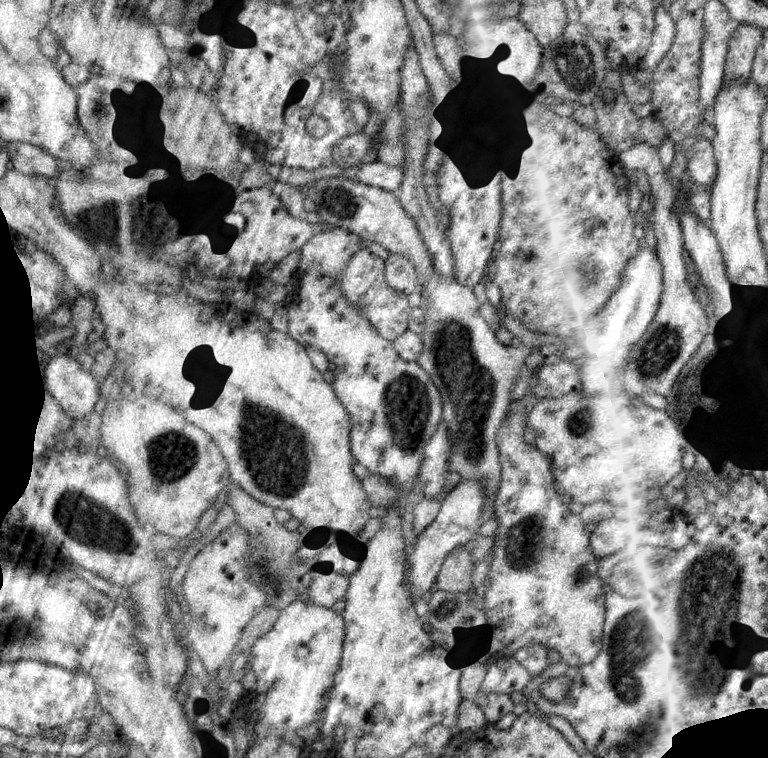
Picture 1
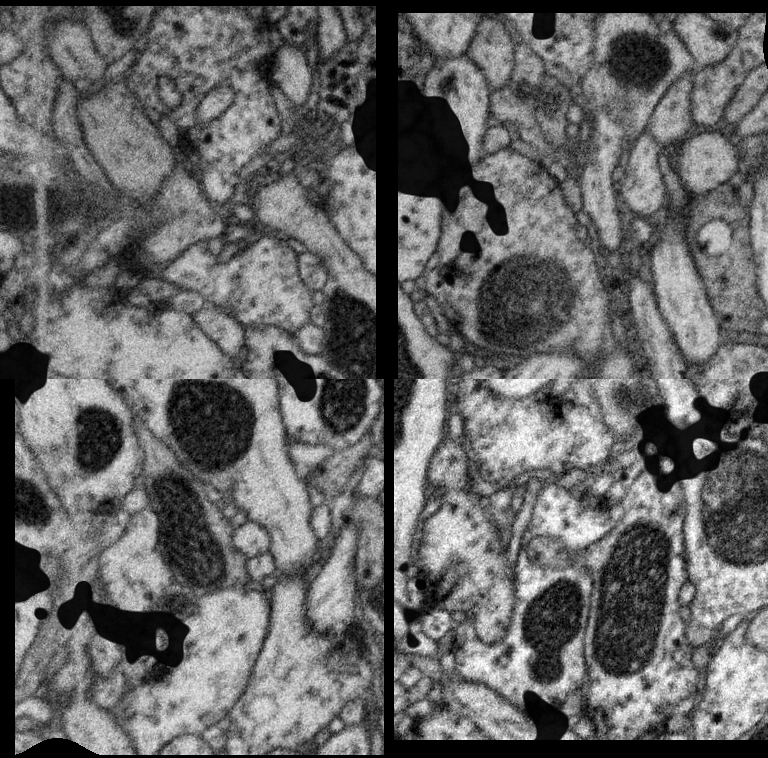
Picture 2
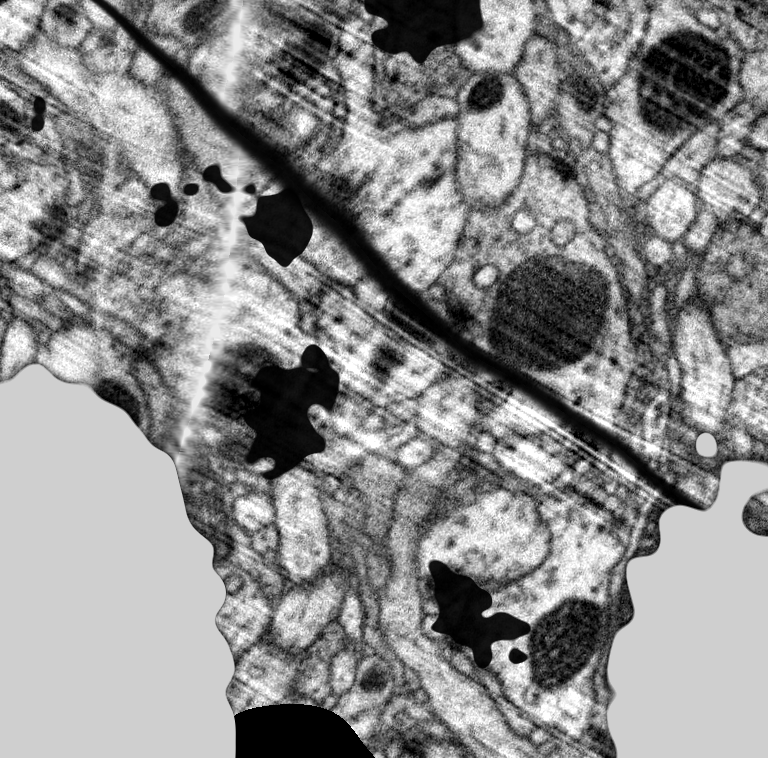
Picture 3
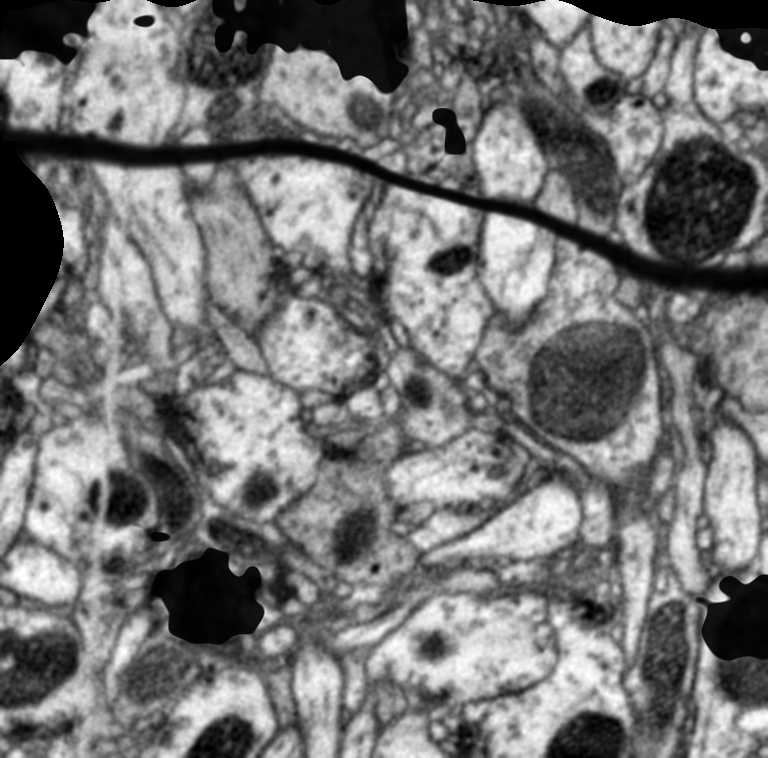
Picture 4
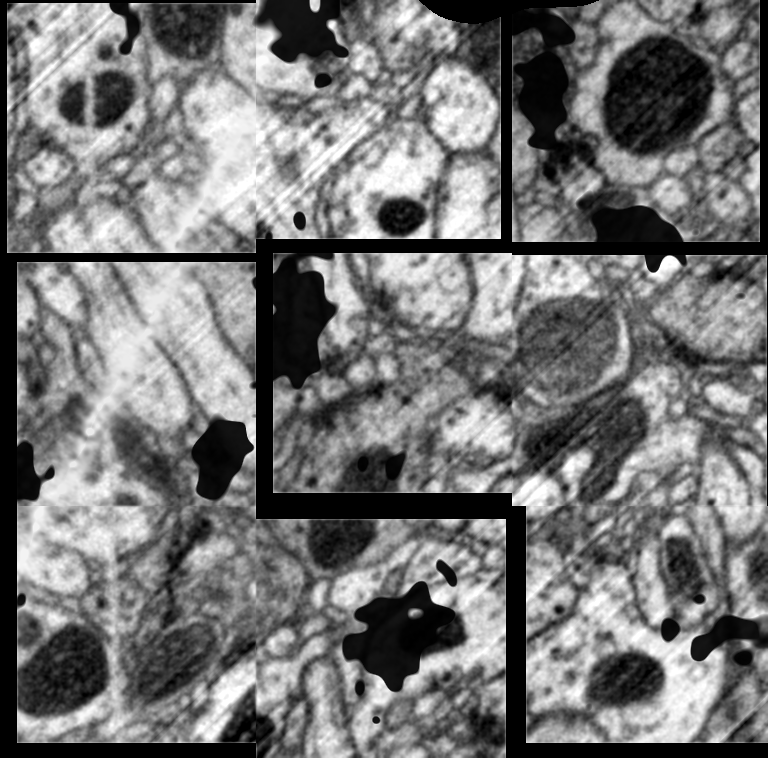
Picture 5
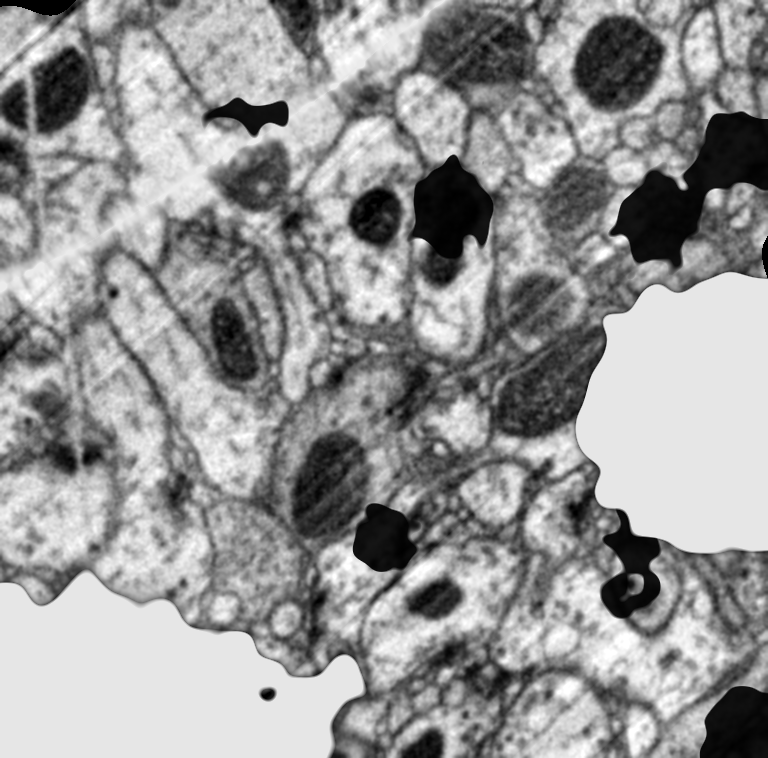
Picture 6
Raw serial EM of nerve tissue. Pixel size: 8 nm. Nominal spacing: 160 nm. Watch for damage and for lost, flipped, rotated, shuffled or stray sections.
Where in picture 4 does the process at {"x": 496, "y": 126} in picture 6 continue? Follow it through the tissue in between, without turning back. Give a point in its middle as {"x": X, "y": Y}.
{"x": 558, "y": 208}

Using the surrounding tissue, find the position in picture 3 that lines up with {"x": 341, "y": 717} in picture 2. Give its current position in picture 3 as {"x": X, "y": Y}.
{"x": 328, "y": 699}

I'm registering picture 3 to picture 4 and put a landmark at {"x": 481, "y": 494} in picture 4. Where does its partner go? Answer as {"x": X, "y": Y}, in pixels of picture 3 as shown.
{"x": 479, "y": 384}

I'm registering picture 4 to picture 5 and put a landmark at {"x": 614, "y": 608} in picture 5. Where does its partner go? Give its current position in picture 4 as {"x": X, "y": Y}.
{"x": 592, "y": 670}

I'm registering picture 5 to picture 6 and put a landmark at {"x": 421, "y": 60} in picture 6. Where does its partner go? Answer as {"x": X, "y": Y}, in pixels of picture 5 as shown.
{"x": 456, "y": 71}

